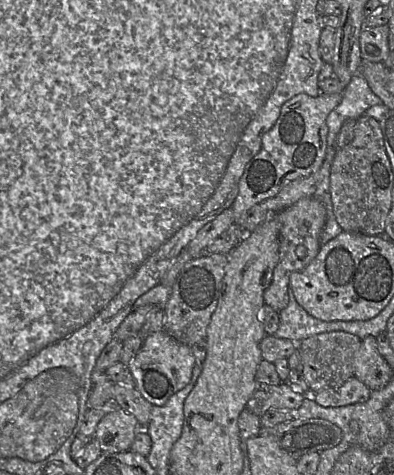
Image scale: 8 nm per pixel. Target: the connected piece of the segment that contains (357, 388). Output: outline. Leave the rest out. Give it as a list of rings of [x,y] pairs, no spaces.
[[[353,376],[339,387],[316,391],[315,402],[323,407],[341,407],[365,402],[370,393],[370,389]]]

